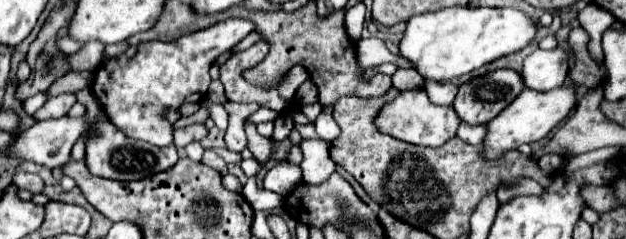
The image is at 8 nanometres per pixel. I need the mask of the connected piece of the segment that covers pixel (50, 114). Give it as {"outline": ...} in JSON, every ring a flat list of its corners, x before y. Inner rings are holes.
{"outline":[[73,93,51,97,39,111,35,111,33,119,35,121,41,121,41,119,57,119,61,115,67,115,67,111,71,109,73,103,75,103,75,95]]}

